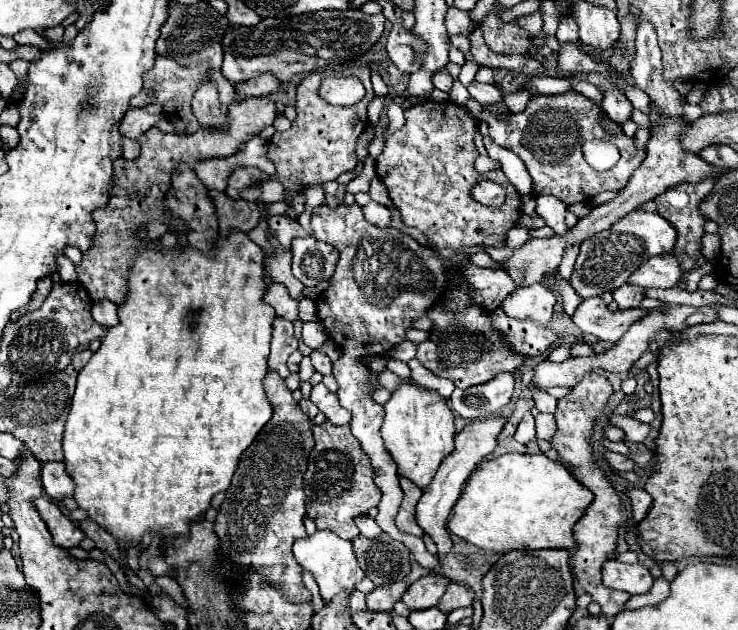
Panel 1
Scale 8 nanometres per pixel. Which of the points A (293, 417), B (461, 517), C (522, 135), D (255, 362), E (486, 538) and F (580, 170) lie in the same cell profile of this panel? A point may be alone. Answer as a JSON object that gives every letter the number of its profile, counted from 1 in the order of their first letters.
{"A":1,"B":2,"C":3,"D":4,"E":2,"F":3}

